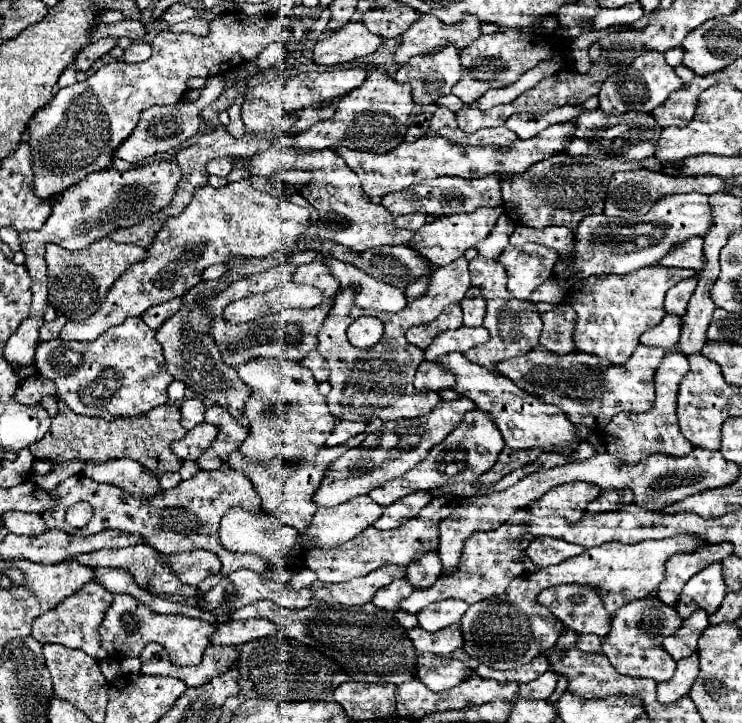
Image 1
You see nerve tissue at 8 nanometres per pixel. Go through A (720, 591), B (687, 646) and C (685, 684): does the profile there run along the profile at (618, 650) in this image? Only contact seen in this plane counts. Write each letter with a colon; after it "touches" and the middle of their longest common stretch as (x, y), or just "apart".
A: touches (677, 613)
B: touches (668, 636)
C: touches (671, 677)

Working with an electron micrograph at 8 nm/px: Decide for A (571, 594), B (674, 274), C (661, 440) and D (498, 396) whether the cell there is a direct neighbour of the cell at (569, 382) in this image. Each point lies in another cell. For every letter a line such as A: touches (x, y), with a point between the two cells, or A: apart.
A: apart
B: touches (607, 358)
C: touches (652, 402)
D: touches (537, 397)

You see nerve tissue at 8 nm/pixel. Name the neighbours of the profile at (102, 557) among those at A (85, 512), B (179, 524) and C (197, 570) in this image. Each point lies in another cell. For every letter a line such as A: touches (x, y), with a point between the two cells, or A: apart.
A: apart
B: touches (154, 548)
C: touches (177, 575)

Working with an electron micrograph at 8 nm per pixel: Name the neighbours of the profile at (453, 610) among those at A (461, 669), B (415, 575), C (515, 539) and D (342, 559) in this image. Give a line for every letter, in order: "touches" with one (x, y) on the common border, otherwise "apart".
A: apart
B: apart
C: touches (442, 600)
D: apart

